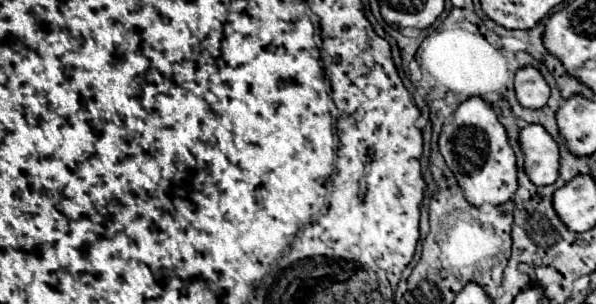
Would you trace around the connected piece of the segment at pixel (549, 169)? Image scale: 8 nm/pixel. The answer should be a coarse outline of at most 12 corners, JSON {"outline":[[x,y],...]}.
{"outline":[[540,124],[520,130],[536,186],[560,176],[560,148]]}

